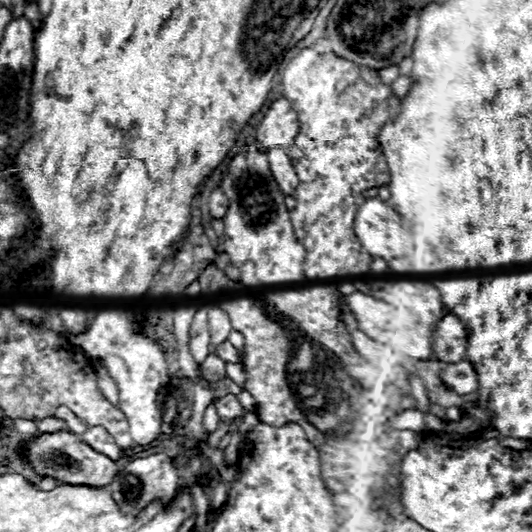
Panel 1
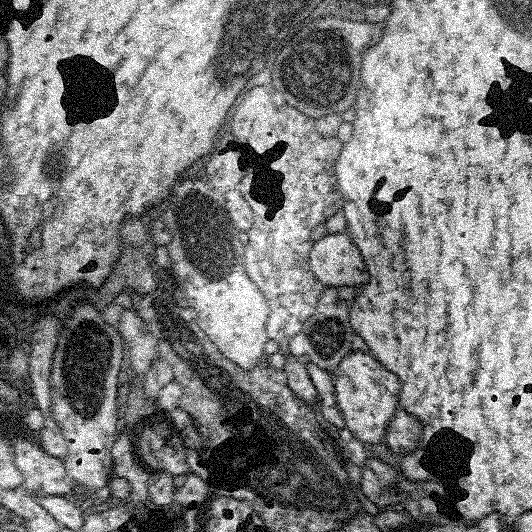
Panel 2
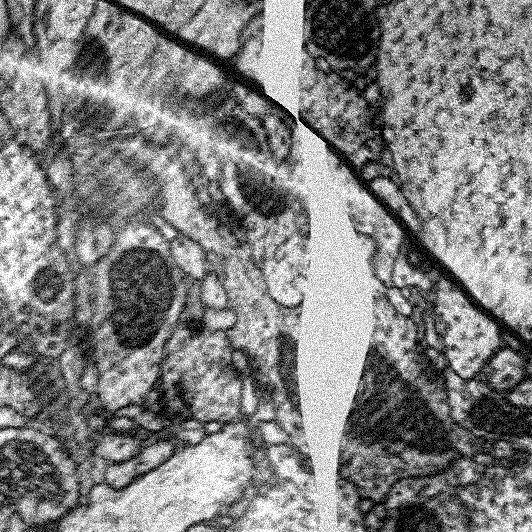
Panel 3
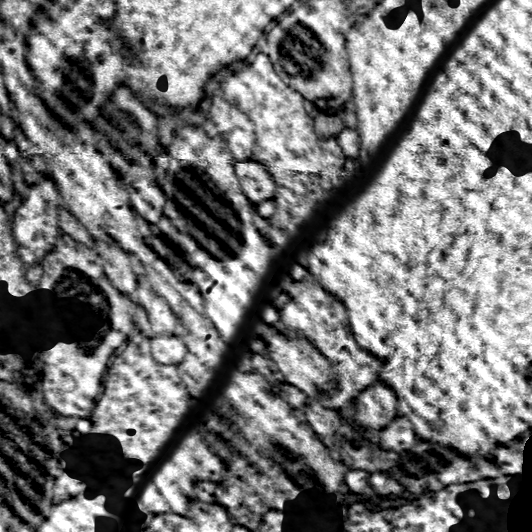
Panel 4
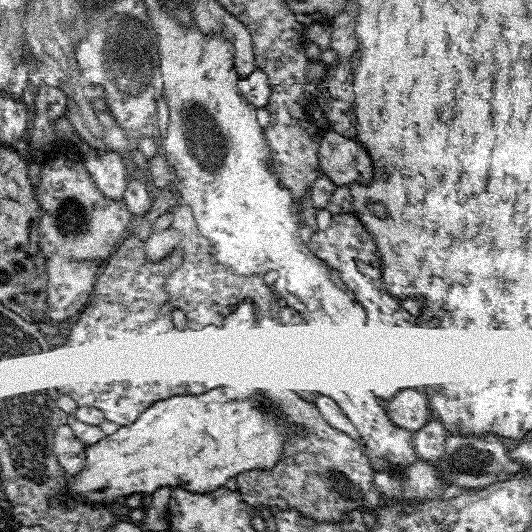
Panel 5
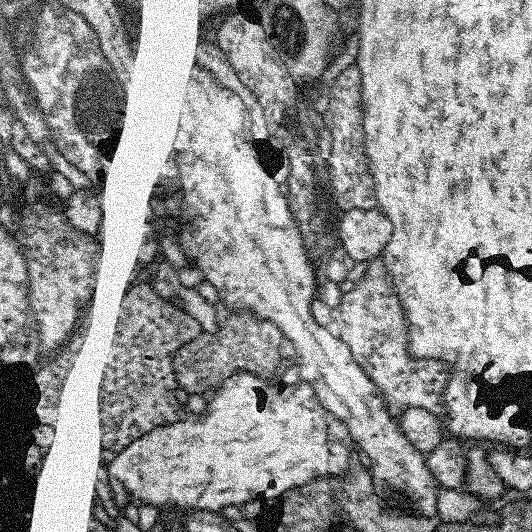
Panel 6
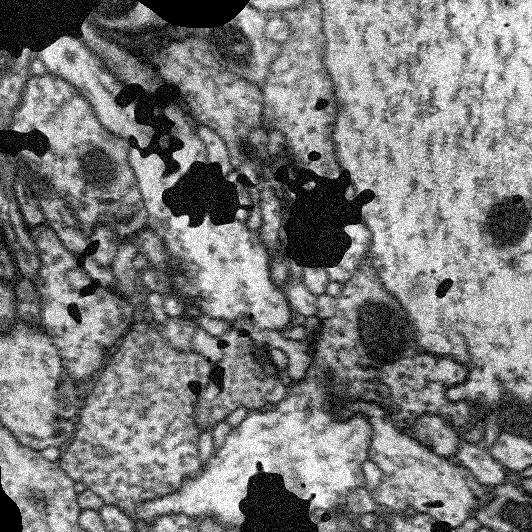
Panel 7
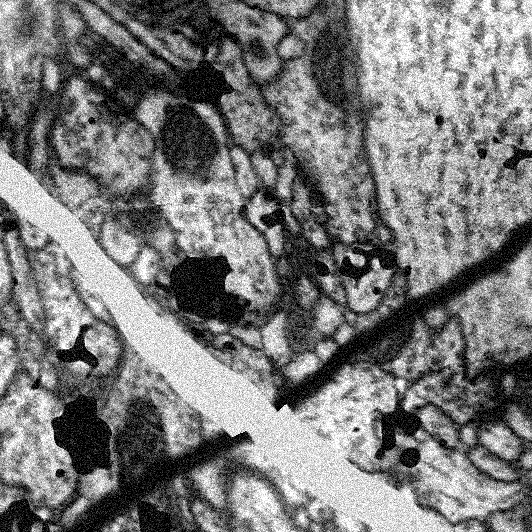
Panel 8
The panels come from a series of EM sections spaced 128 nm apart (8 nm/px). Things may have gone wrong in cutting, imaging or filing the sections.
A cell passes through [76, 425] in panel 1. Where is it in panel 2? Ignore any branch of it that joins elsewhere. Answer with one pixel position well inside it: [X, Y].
[4, 473]

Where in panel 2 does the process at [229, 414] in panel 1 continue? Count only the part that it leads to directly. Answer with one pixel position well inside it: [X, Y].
[161, 485]

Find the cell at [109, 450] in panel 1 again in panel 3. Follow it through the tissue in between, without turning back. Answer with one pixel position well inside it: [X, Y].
[117, 448]

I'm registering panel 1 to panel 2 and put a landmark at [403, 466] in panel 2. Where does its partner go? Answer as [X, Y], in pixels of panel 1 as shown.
[457, 377]

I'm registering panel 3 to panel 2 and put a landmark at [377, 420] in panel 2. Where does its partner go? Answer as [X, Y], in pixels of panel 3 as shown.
[474, 351]

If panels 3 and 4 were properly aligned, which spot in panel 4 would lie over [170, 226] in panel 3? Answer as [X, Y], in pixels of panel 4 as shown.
[111, 255]

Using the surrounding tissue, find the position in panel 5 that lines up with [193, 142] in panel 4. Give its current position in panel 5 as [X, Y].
[199, 62]

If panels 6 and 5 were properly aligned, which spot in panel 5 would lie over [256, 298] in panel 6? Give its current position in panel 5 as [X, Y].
[242, 227]

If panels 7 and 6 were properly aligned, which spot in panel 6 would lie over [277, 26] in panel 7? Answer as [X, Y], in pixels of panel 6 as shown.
[315, 0]

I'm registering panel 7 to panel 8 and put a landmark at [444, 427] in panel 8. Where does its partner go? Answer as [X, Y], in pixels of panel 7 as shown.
[445, 436]

